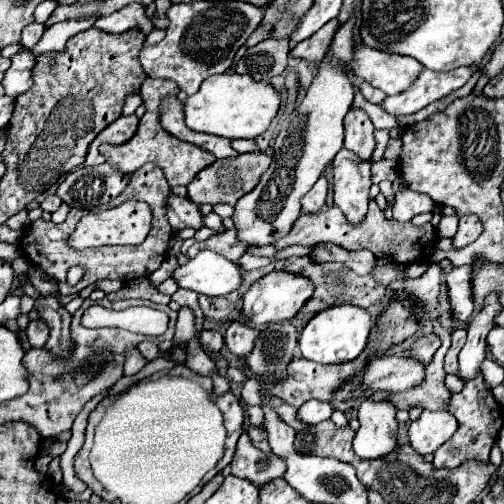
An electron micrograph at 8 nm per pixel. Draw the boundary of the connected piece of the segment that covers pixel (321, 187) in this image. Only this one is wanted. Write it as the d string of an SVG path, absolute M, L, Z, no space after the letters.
M322 174L318 182L312 186L312 190L302 198L302 212L318 212L326 204L326 192L328 192L328 178Z

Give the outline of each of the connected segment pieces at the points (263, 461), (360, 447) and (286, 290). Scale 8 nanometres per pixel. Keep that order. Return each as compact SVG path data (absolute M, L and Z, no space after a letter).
M242 432L232 460L232 474L250 480L256 488L262 488L262 484L268 484L268 480L282 478L284 472L284 460L274 456L274 452L262 452L260 448L256 448L250 442L248 434Z
M362 400L358 408L360 428L354 438L354 452L360 458L386 456L396 448L396 408L388 400Z
M270 272L262 276L258 282L252 284L252 288L244 294L244 314L248 320L252 320L256 326L268 324L268 322L284 322L296 316L296 312L306 304L306 300L312 296L314 284L306 280L306 276L290 274L290 272Z

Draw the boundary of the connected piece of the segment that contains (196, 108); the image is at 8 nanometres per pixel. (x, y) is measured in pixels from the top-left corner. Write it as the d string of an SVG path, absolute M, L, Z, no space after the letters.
M224 72L206 78L194 96L184 102L186 126L224 138L256 138L264 134L280 110L282 96L270 82L254 82L250 76L240 76L236 72Z

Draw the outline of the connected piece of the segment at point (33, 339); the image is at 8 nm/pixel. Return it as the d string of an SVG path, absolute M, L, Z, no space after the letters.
M32 320L26 326L26 336L28 336L28 344L32 348L42 348L48 340L48 326L44 320Z

